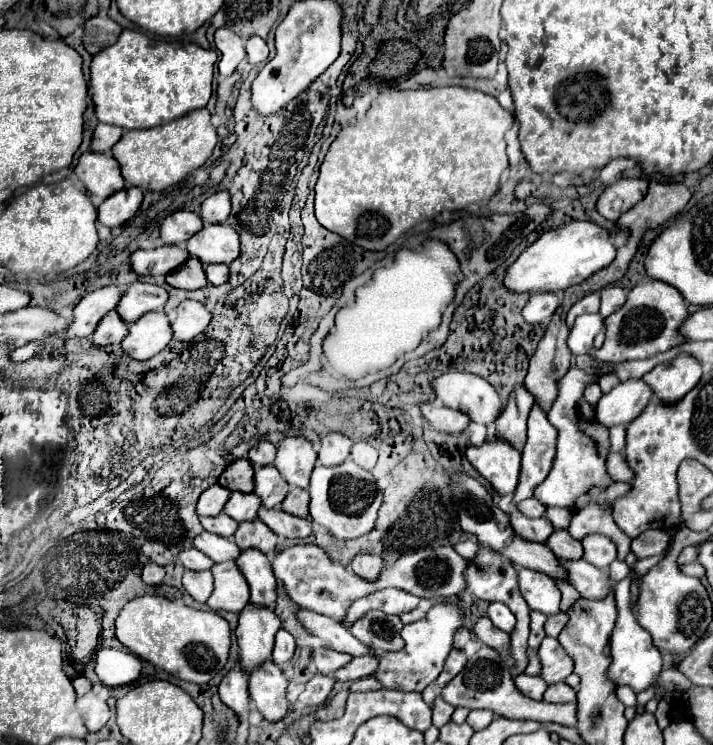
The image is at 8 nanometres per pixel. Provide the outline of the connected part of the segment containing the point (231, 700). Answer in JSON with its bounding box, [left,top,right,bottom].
[219,666,249,722]

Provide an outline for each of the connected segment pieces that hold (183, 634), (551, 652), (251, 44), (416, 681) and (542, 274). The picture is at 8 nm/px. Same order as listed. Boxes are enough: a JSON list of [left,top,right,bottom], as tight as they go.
[[115,596,231,684],[539,636,573,684],[245,36,269,64],[375,602,465,692],[503,222,615,292]]

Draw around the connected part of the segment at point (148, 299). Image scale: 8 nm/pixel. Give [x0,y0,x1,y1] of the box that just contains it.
[117,282,167,322]

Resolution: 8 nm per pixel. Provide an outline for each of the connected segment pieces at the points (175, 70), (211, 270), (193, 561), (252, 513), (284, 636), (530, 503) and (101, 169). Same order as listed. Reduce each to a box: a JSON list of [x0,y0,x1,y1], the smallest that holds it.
[[91,30,217,130],[205,264,229,286],[179,548,215,570],[225,492,261,522],[271,630,295,666],[517,498,545,518],[75,152,125,198]]

